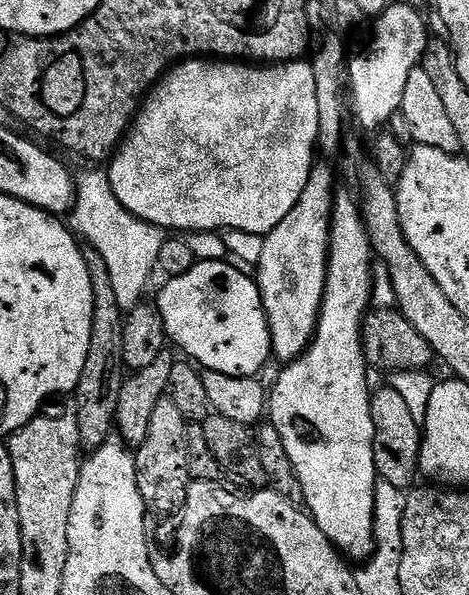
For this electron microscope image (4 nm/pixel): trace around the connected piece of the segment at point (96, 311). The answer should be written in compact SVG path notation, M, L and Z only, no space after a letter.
M85 244L82 254L85 267L88 268L88 277L92 282L93 315L88 354L74 392L74 399L76 399L74 412L77 415L79 444L85 450L93 451L108 439L113 430L116 403L119 401L120 387L126 378L126 365L122 359L125 318L124 310L119 307L116 293L112 288L112 277L105 260L100 256L100 251L92 248L90 244Z

